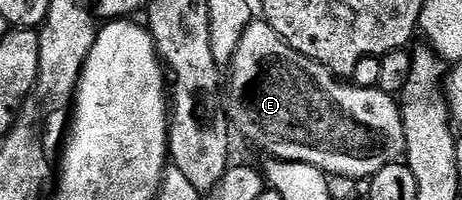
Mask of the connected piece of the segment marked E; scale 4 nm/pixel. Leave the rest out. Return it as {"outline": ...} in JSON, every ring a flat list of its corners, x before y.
{"outline":[[264,21,250,23,240,38,235,57,224,83,224,110,233,126,267,156,288,162,306,162,328,175,369,180,389,163,399,162,406,153,402,108,395,96,376,87,355,87,343,81,324,65,296,53]]}

